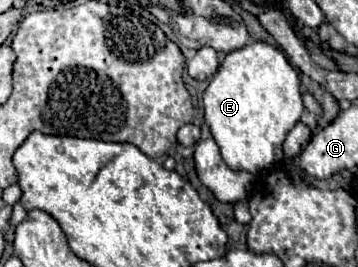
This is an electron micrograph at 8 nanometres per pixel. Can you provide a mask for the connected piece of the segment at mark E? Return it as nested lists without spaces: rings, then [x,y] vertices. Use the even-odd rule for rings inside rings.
[[[251,41],[243,49],[225,55],[225,61],[205,89],[203,107],[205,123],[221,149],[223,161],[231,169],[265,175],[279,165],[283,157],[281,145],[303,113],[299,75],[281,49],[265,41]]]

